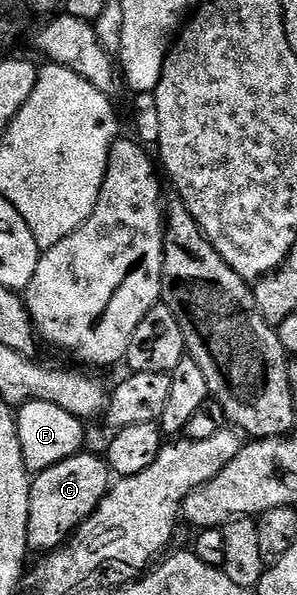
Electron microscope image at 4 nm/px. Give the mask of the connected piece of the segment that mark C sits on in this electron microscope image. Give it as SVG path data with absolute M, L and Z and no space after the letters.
M80 452L38 473L29 483L27 540L30 551L52 552L65 545L77 527L97 510L111 485L108 461Z

